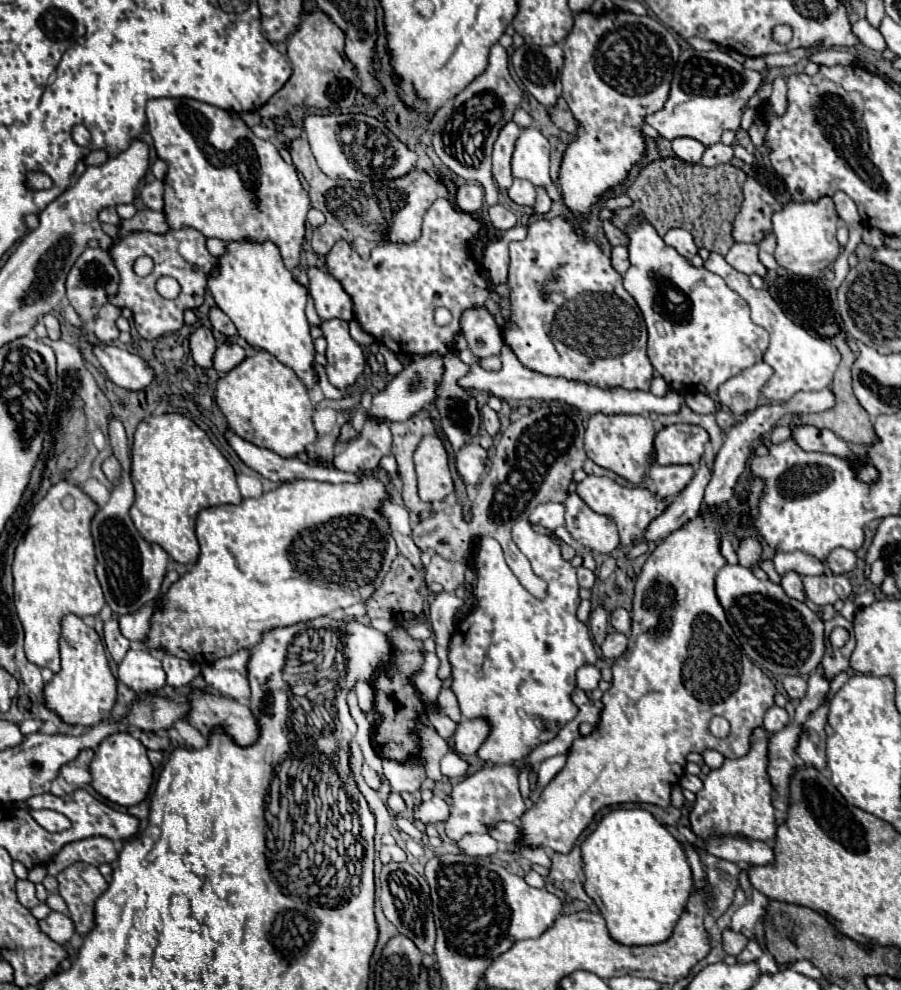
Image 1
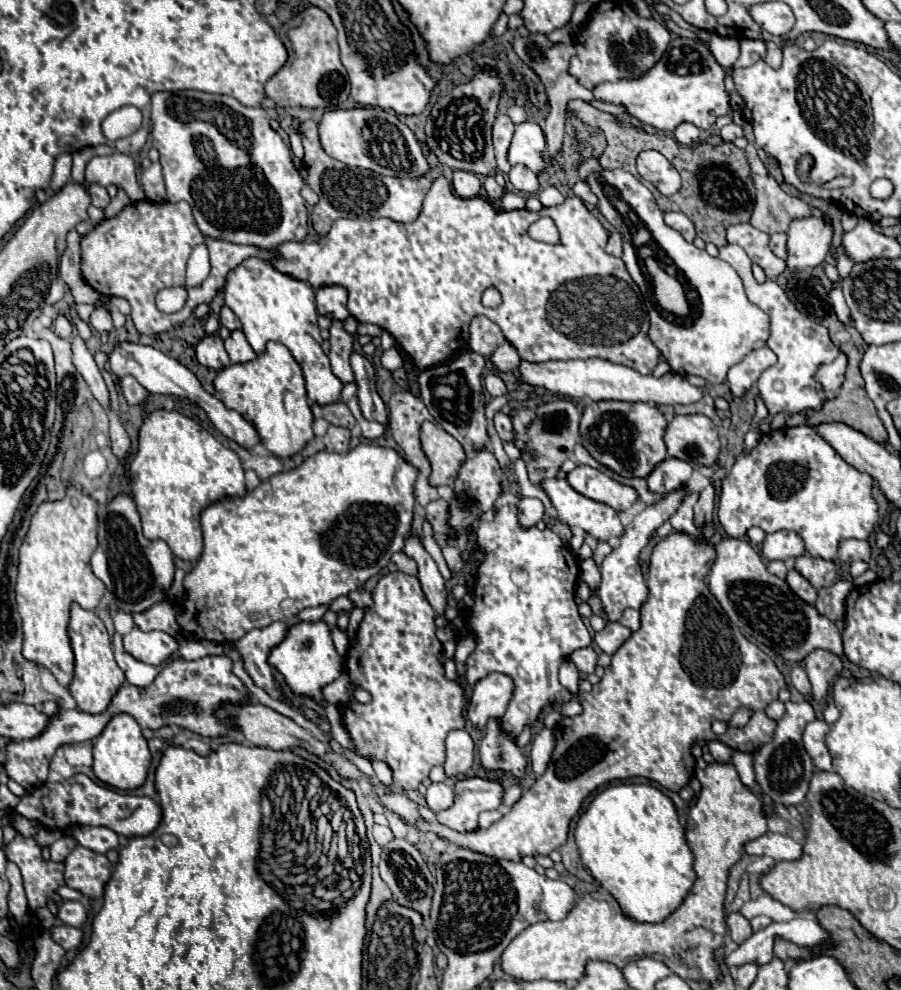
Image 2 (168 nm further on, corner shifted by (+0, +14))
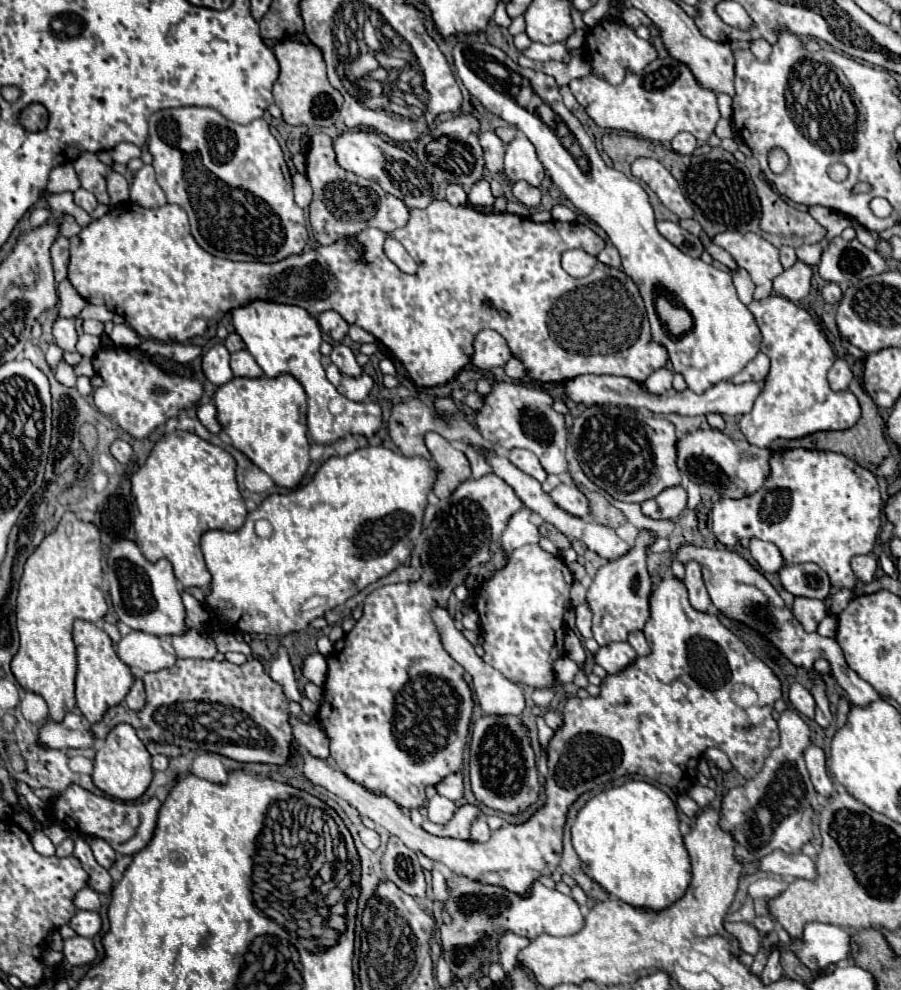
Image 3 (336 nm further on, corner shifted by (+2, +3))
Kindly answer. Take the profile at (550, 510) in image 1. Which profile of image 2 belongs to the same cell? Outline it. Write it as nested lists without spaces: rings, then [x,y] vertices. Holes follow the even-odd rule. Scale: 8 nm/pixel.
[[[522,498],[520,500],[520,504],[518,504],[518,518],[520,518],[520,524],[524,528],[536,526],[536,522],[542,520],[542,516],[544,516],[542,500],[538,500],[538,498]]]

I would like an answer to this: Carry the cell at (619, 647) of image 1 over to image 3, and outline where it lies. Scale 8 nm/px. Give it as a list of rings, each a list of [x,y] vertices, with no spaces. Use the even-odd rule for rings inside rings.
[[[610,643],[606,647],[600,647],[596,655],[596,663],[602,665],[608,673],[620,673],[628,665],[636,661],[636,651],[628,643]]]

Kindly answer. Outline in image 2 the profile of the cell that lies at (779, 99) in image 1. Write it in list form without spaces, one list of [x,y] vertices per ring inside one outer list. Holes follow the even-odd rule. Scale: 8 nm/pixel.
[[[768,42],[768,54],[766,54],[764,62],[770,64],[772,68],[780,68],[782,66],[782,50],[774,42]]]

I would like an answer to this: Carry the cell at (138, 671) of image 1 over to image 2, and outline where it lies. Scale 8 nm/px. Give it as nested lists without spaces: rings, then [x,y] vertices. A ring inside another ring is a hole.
[[[134,628],[124,636],[124,650],[136,660],[146,664],[162,664],[172,652],[176,652],[178,642],[166,632],[142,632]]]

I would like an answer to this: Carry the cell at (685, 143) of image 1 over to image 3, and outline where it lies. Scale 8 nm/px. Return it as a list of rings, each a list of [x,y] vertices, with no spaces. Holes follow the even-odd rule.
[[[678,133],[674,139],[672,139],[672,149],[682,153],[682,155],[692,155],[692,151],[696,149],[696,137],[692,133]]]

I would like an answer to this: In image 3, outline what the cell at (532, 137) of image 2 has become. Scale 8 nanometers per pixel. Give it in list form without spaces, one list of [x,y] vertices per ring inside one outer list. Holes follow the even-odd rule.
[[[518,133],[512,143],[506,147],[506,157],[504,157],[504,173],[506,177],[516,183],[516,181],[526,181],[534,187],[542,185],[544,179],[544,167],[536,157],[534,145],[528,141],[526,135]]]

